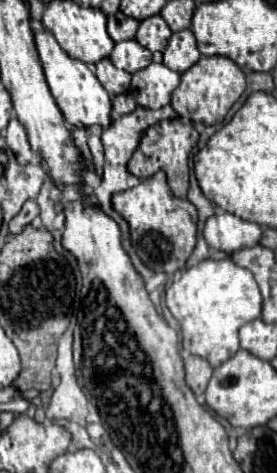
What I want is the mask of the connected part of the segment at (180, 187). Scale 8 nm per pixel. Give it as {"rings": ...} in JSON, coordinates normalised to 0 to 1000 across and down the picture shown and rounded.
{"rings":[[[650,252],[578,256],[513,281],[505,302],[462,345],[462,362],[477,370],[491,370],[498,378],[549,374],[563,362],[592,362],[606,370],[606,391],[614,391],[621,408],[635,416],[664,421],[671,404],[679,404],[679,362],[686,362],[679,336],[711,309],[715,296],[718,283],[690,260],[650,256]]]}

